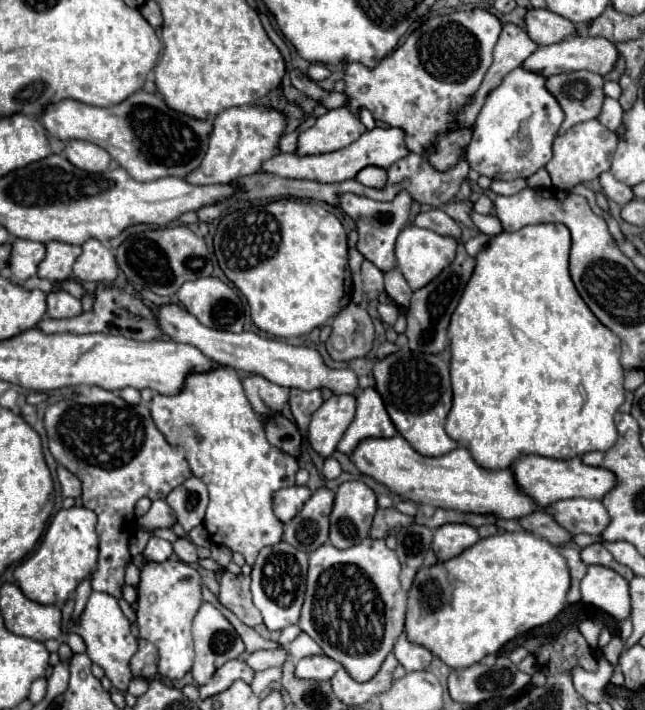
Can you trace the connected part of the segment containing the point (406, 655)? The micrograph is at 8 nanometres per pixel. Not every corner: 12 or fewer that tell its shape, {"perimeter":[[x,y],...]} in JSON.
{"perimeter":[[403,633],[393,649],[407,671],[427,669],[433,653]]}

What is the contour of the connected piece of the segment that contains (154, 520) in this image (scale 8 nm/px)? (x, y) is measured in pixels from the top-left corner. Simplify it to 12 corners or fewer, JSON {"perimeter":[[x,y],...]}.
{"perimeter":[[153,501],[139,519],[143,531],[169,529],[177,515],[163,501]]}

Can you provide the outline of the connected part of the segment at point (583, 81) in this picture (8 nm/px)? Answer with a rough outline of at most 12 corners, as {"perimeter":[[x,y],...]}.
{"perimeter":[[571,71],[545,81],[565,111],[559,135],[595,119],[603,77]]}

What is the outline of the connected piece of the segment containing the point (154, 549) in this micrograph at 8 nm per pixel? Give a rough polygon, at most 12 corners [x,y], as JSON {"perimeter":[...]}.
{"perimeter":[[151,537],[143,551],[155,563],[173,557],[173,545],[161,537]]}

